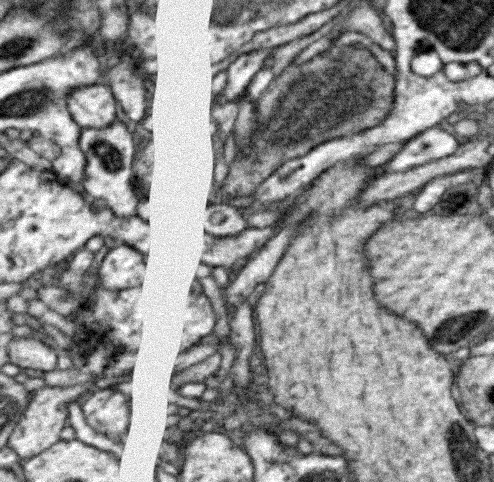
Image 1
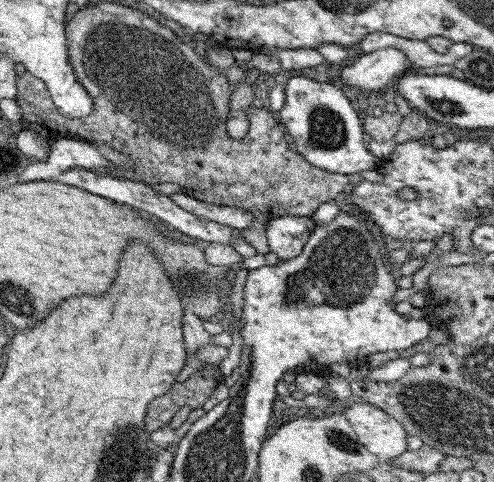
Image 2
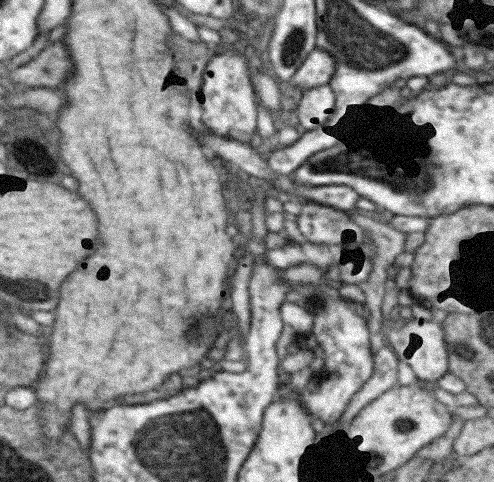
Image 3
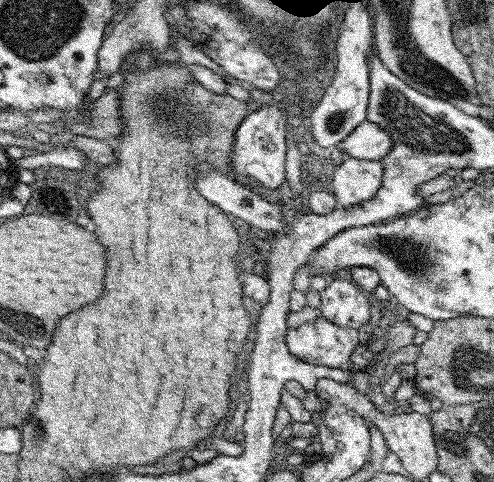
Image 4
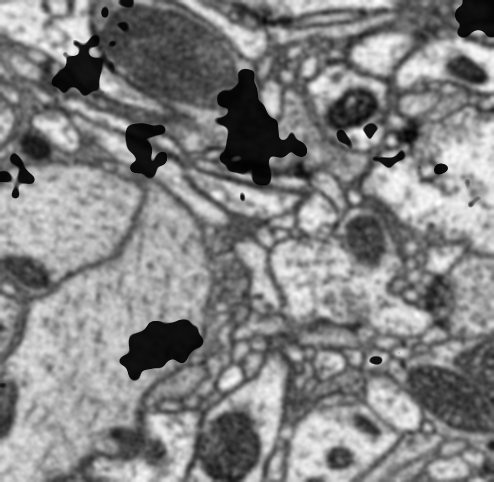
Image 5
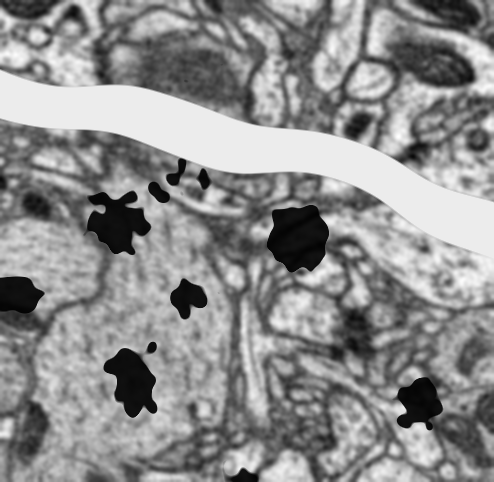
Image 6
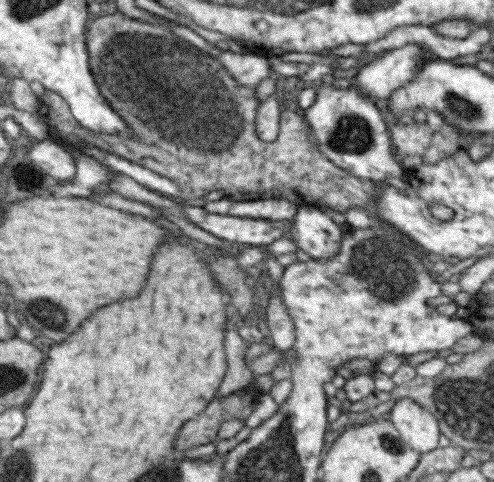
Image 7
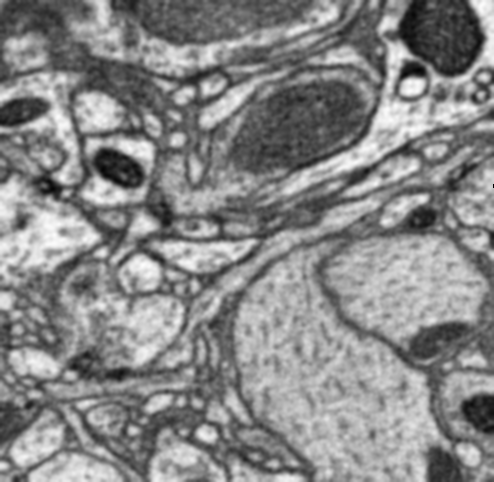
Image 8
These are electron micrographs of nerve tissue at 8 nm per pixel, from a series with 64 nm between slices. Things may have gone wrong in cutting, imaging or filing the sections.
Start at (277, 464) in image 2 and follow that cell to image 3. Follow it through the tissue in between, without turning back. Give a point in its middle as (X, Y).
(388, 433)

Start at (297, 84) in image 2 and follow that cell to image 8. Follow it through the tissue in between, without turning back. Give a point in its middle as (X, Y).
(117, 165)

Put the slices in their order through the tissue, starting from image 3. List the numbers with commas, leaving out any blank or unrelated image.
3, 4, 6, 1, 8, 5, 7, 2

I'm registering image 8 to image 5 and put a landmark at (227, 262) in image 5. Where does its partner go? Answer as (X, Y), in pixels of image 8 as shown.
(226, 318)

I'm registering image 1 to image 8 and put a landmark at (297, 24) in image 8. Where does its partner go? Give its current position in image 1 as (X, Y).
(308, 6)

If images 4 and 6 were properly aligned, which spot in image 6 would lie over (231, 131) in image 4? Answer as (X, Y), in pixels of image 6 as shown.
(240, 86)

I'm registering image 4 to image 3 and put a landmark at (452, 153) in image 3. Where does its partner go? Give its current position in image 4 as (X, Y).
(472, 260)

